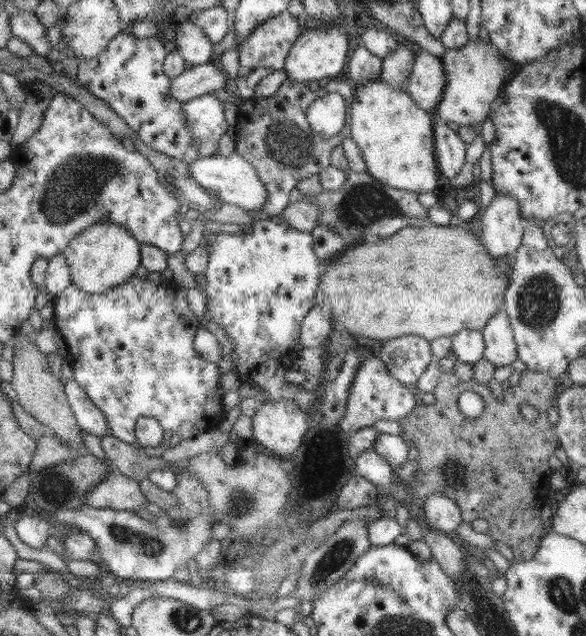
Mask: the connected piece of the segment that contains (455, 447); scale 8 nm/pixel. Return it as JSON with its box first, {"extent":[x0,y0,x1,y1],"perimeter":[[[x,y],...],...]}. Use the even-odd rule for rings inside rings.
{"extent":[399,369,559,561],"perimeter":[[[521,369],[520,370],[520,383],[518,385],[514,385],[514,387],[508,386],[508,393],[512,393],[510,395],[510,399],[508,399],[508,395],[506,397],[502,397],[501,399],[493,396],[490,387],[484,386],[476,382],[475,380],[460,380],[456,374],[453,372],[442,372],[442,375],[438,381],[437,387],[434,389],[434,403],[432,404],[424,404],[419,403],[412,411],[411,414],[408,414],[406,417],[402,418],[399,423],[403,429],[401,433],[401,439],[404,440],[407,444],[410,442],[414,442],[414,446],[418,449],[418,469],[415,473],[415,478],[413,482],[408,483],[408,497],[410,499],[416,499],[419,497],[420,499],[426,500],[429,495],[434,495],[435,493],[443,493],[447,495],[450,499],[453,499],[456,502],[456,505],[459,505],[461,508],[461,520],[466,522],[473,522],[474,519],[485,519],[488,522],[489,528],[487,534],[492,537],[496,542],[504,543],[504,545],[509,545],[512,549],[512,553],[516,560],[526,560],[528,561],[533,557],[533,555],[537,552],[539,543],[541,539],[546,534],[547,524],[540,518],[540,511],[542,507],[547,503],[547,493],[552,489],[551,485],[551,475],[554,472],[552,466],[549,465],[549,460],[559,445],[558,437],[556,437],[556,432],[554,427],[548,421],[548,410],[555,404],[556,401],[556,383],[558,378],[552,378],[550,375],[546,375],[541,372],[532,371],[530,369]],[[464,391],[474,391],[479,393],[482,396],[482,399],[485,403],[484,413],[476,419],[469,418],[467,415],[464,415],[462,411],[459,410],[458,407],[458,398],[459,395]],[[520,403],[530,403],[536,411],[538,411],[539,416],[534,420],[534,422],[529,422],[528,420],[524,420],[522,414],[520,414]]]}

